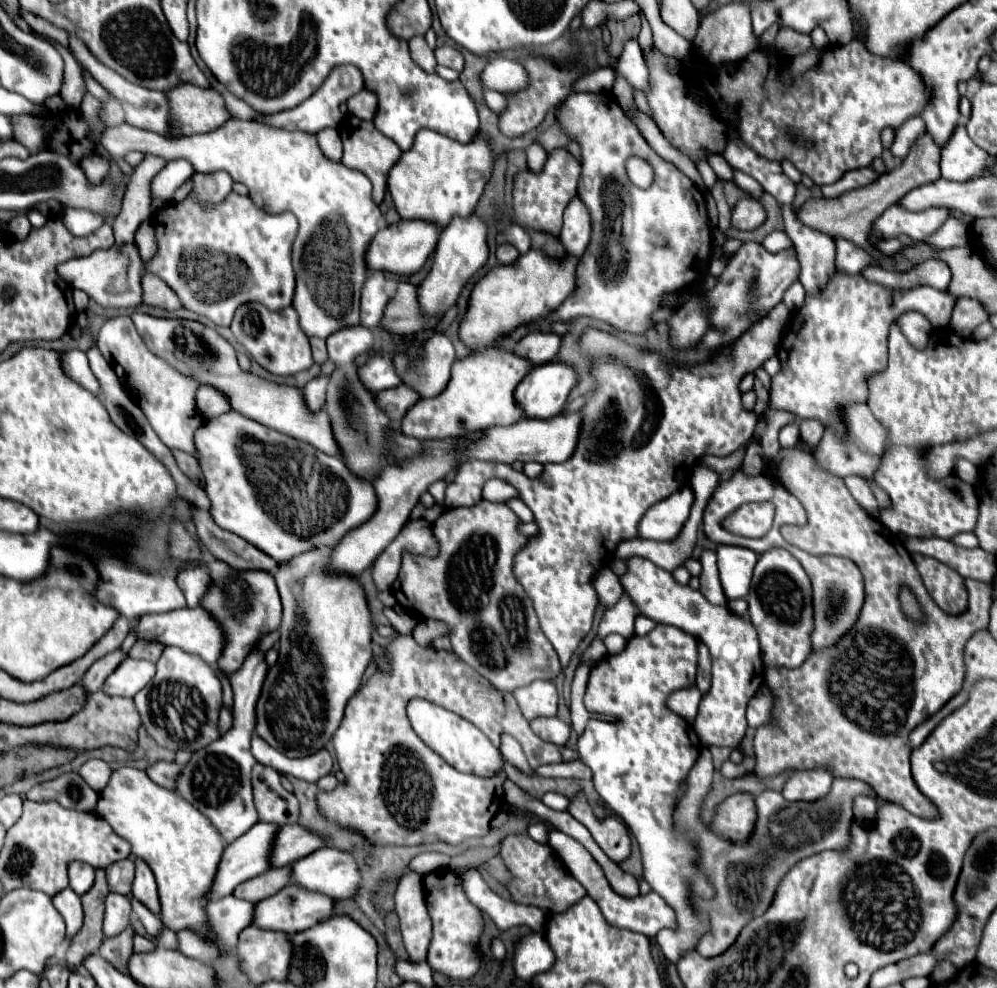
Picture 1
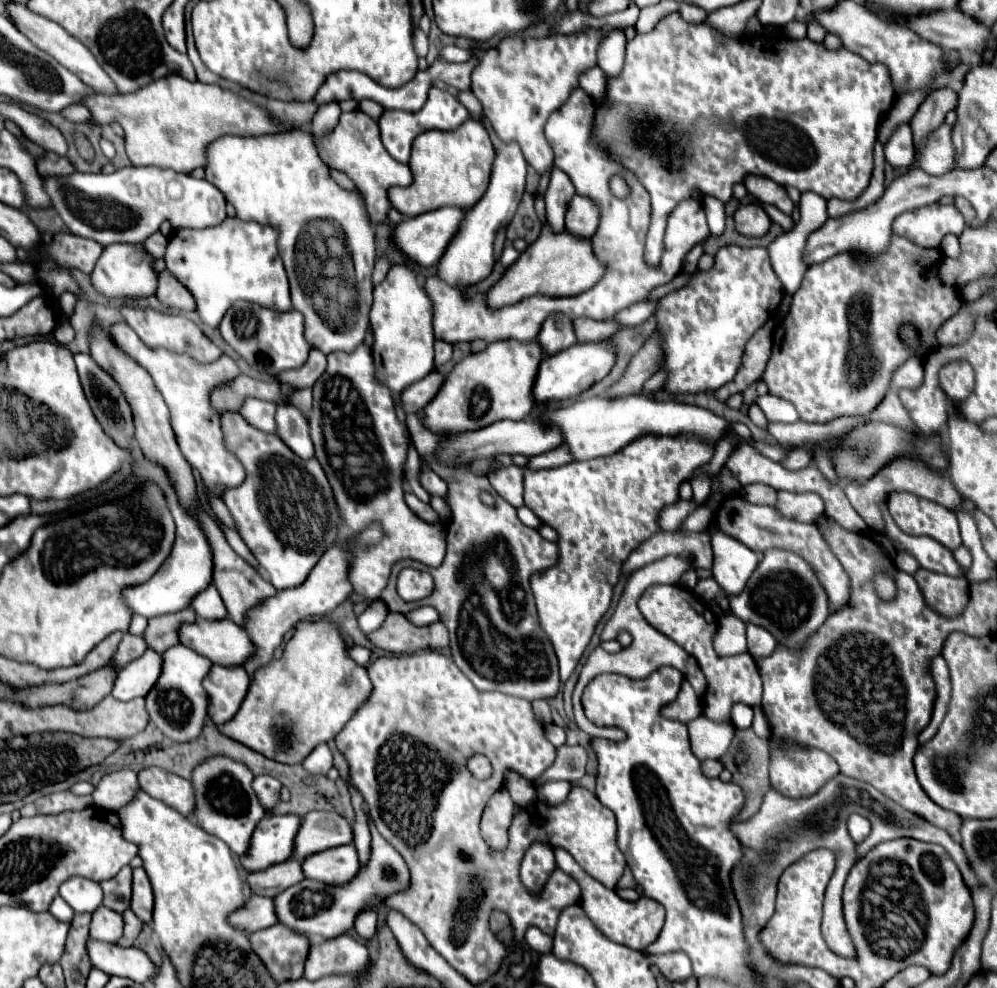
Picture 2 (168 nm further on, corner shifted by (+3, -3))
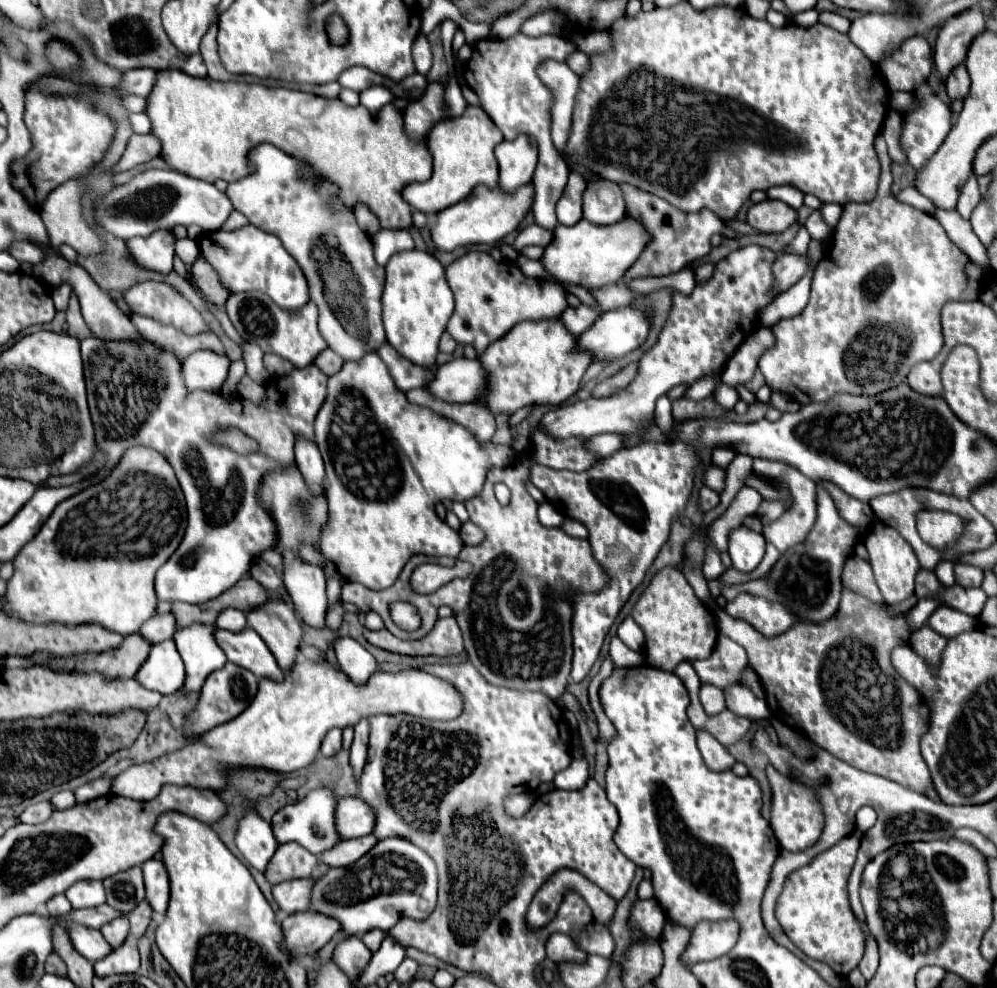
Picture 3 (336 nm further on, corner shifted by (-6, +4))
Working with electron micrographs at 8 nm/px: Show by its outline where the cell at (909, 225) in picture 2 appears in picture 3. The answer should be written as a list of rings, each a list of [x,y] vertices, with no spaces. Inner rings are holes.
[[[971,175],[965,183],[965,187],[961,189],[961,195],[959,195],[959,203],[957,203],[957,211],[961,213],[963,219],[969,219],[971,211],[975,209],[975,205],[981,201],[981,193],[979,193],[979,187],[977,187],[977,177]]]

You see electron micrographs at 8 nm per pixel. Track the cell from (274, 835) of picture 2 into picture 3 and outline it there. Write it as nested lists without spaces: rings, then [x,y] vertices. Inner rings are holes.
[[[329,787],[313,789],[305,795],[305,799],[285,805],[283,809],[279,809],[273,815],[273,823],[271,823],[273,835],[281,845],[295,841],[295,843],[303,845],[307,851],[311,851],[313,855],[321,855],[323,851],[335,847],[341,841],[341,837],[335,829],[335,807],[337,807],[337,797]]]

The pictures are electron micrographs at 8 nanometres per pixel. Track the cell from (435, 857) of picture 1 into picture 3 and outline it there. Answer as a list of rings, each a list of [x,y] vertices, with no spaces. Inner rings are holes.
[[[399,837],[381,839],[375,845],[375,849],[371,849],[365,857],[355,861],[355,865],[337,867],[337,869],[327,871],[327,875],[323,875],[317,881],[317,885],[313,889],[313,897],[311,897],[311,909],[339,919],[343,925],[343,931],[347,935],[357,935],[357,933],[363,935],[371,929],[381,929],[383,933],[389,933],[389,929],[403,915],[423,921],[431,915],[435,905],[437,905],[437,867],[433,863],[433,859],[423,849],[419,849],[413,843],[399,839]]]

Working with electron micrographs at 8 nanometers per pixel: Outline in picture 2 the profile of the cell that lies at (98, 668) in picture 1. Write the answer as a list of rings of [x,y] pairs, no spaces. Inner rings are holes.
[[[124,634],[118,650],[114,652],[114,656],[110,658],[110,666],[112,668],[124,668],[128,662],[136,660],[138,656],[142,656],[142,652],[146,650],[146,642],[142,640],[142,636],[132,636],[132,634]]]

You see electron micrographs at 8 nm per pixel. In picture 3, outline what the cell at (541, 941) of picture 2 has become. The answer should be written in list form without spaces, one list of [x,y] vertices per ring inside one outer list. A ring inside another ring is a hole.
[[[555,933],[549,937],[547,957],[553,963],[585,963],[587,961],[587,953],[581,947],[577,949],[573,939],[569,939],[567,935],[561,935],[561,933]]]

